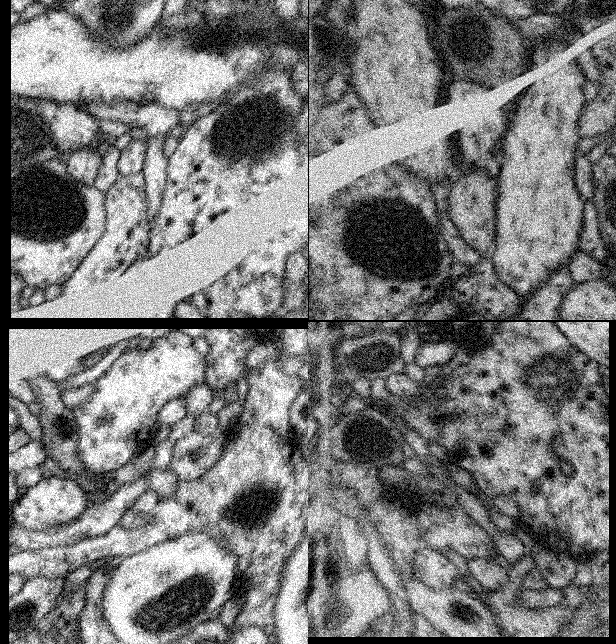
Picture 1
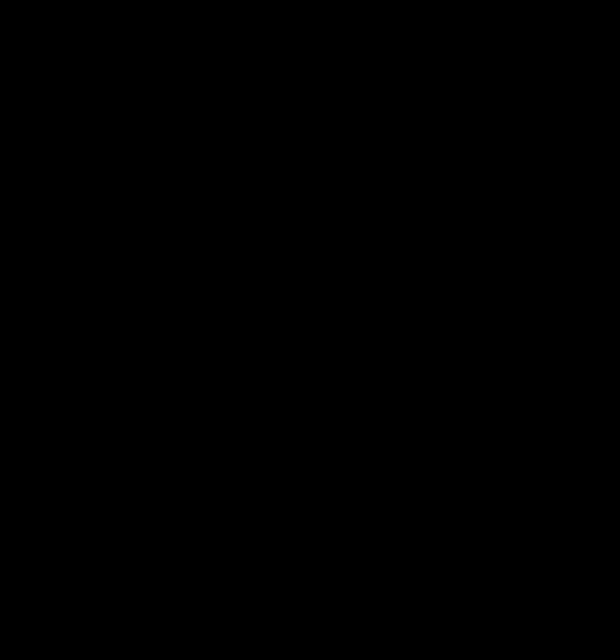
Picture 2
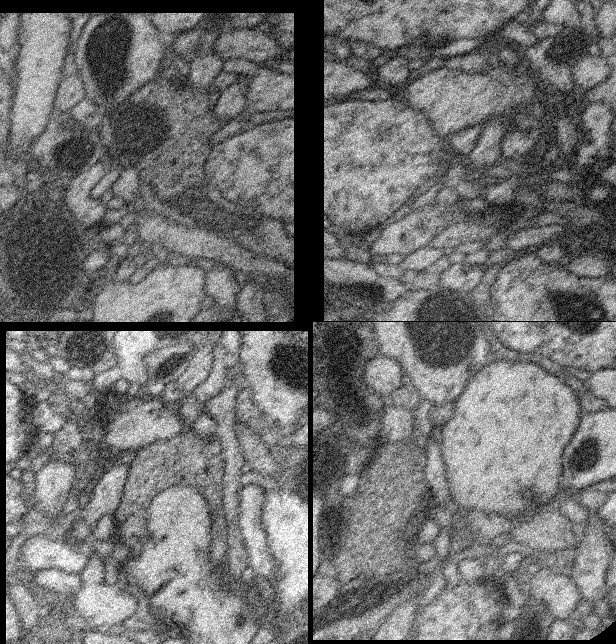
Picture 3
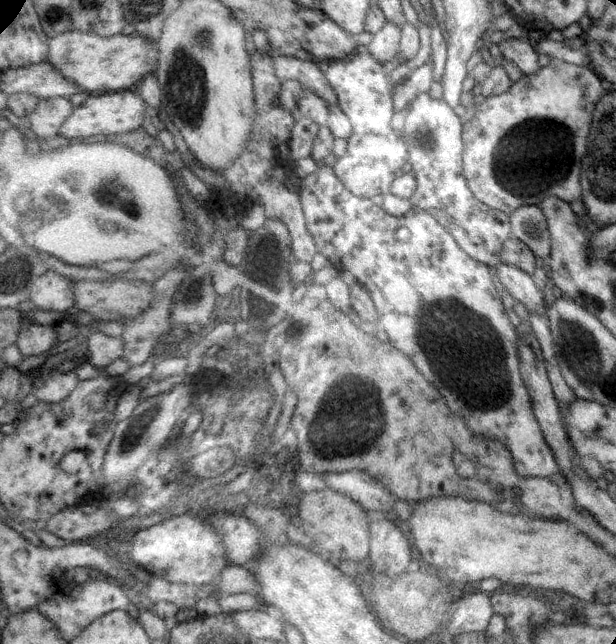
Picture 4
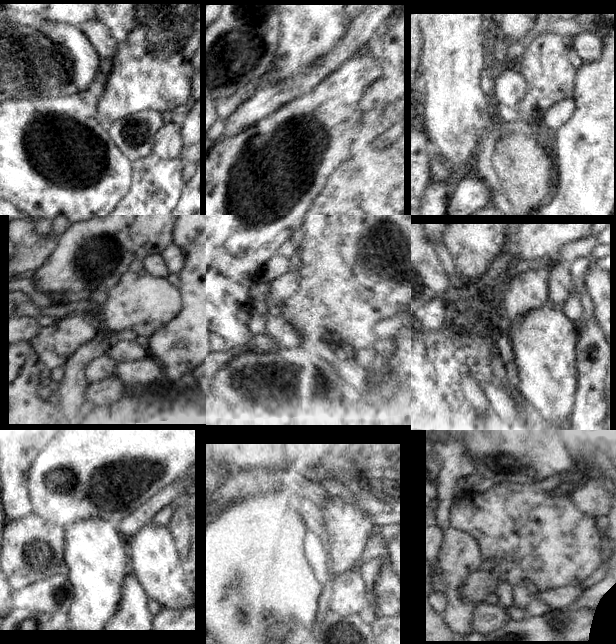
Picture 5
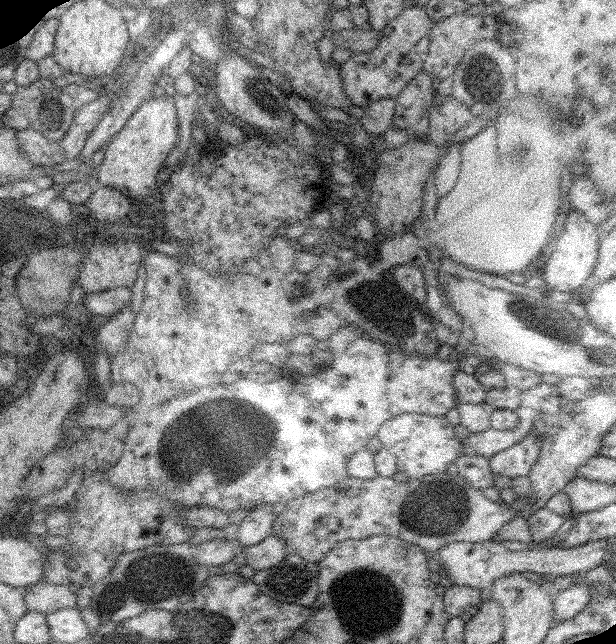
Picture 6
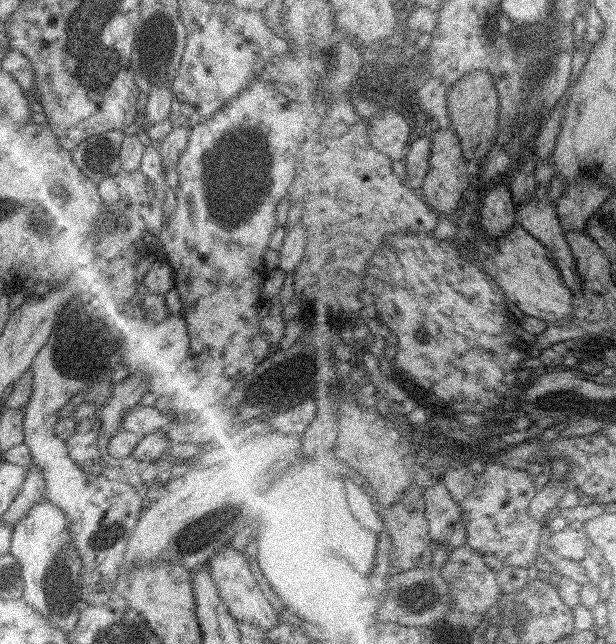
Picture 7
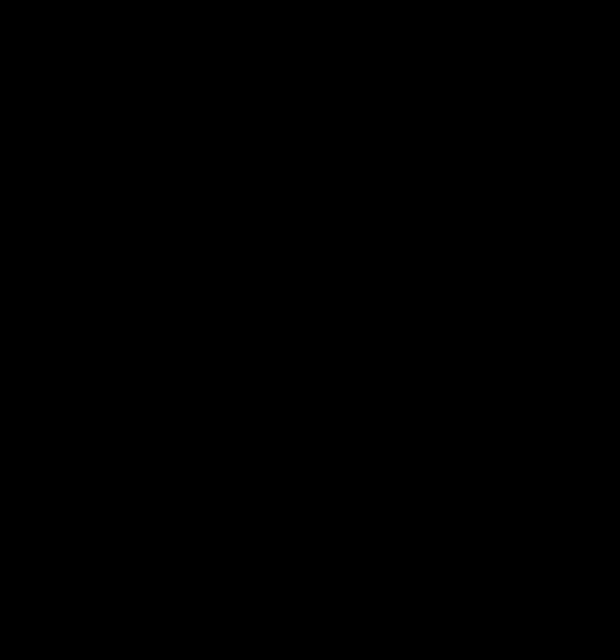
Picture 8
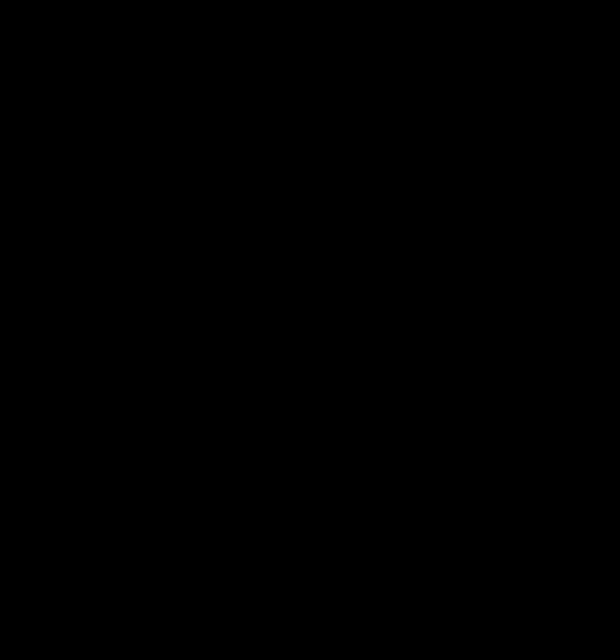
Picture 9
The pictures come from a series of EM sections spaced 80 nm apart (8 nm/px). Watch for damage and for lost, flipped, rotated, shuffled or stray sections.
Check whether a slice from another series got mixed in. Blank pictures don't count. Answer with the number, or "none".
3

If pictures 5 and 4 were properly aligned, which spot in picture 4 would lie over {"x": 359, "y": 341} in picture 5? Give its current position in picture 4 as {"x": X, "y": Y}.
{"x": 286, "y": 350}

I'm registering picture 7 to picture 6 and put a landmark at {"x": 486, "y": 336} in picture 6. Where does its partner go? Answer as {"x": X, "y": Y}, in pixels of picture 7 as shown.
{"x": 223, "y": 471}

